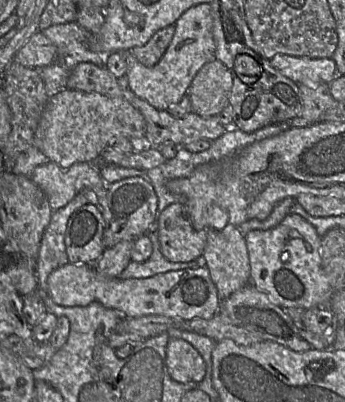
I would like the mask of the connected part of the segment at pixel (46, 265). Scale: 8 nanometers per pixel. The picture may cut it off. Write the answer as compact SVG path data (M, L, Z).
M85 189L79 192L65 207L54 210L45 229L36 264L38 288L40 293L47 293L47 278L51 272L69 263L65 246L65 232L72 213L85 204L94 201L94 192Z

